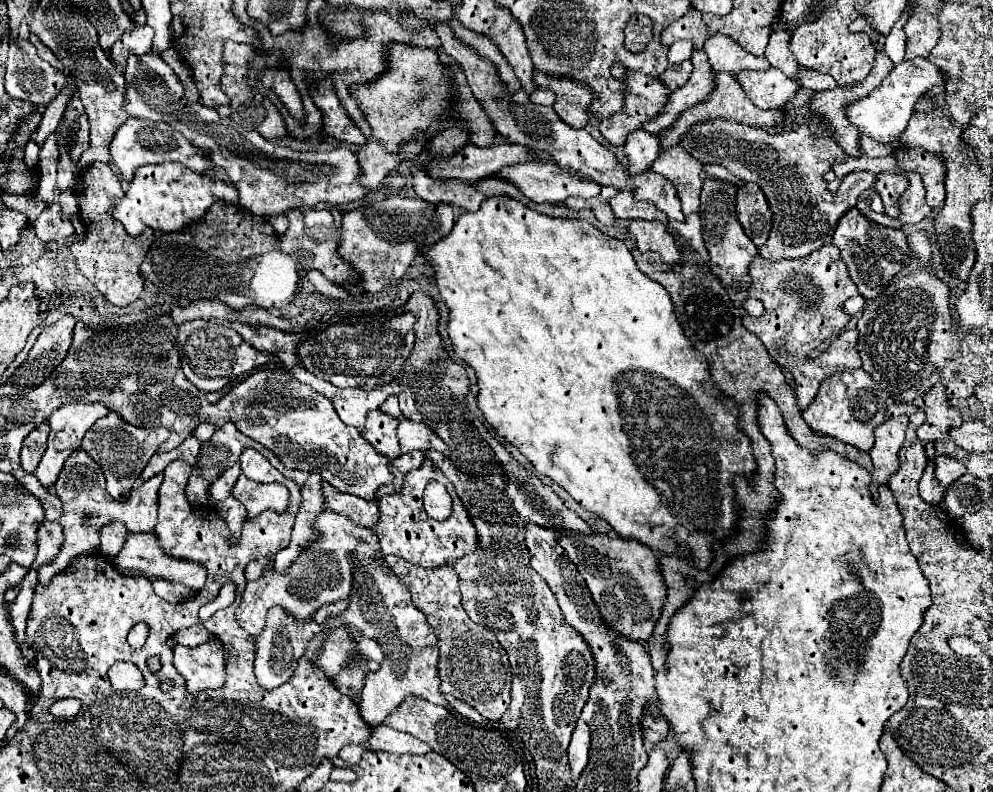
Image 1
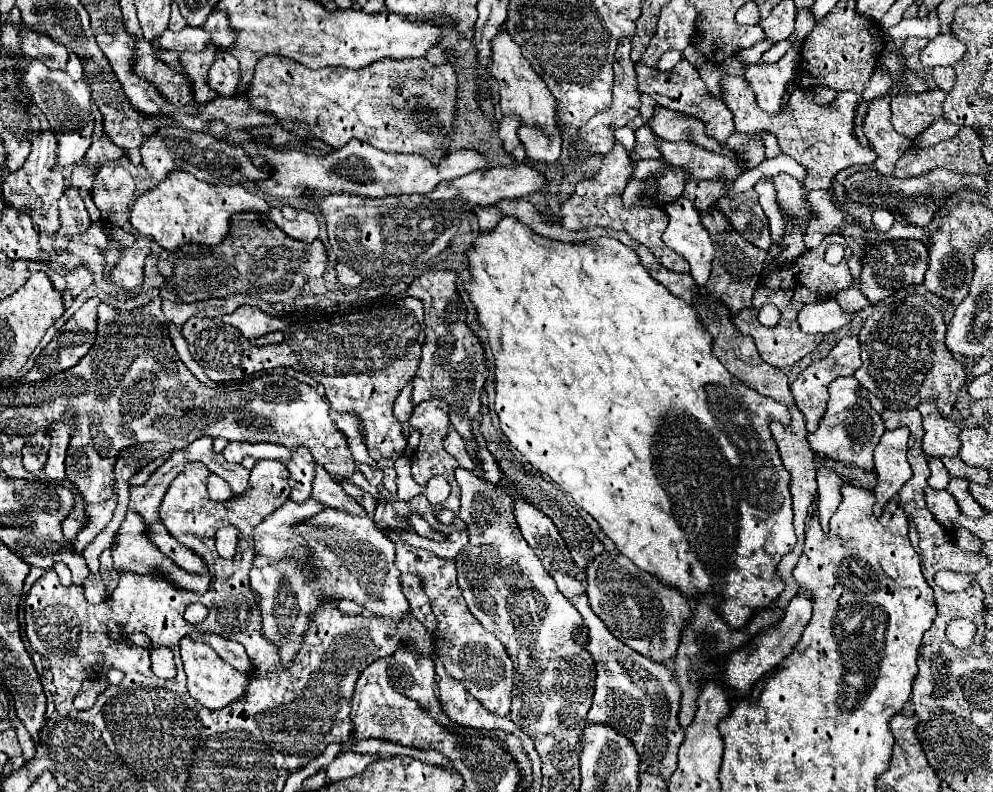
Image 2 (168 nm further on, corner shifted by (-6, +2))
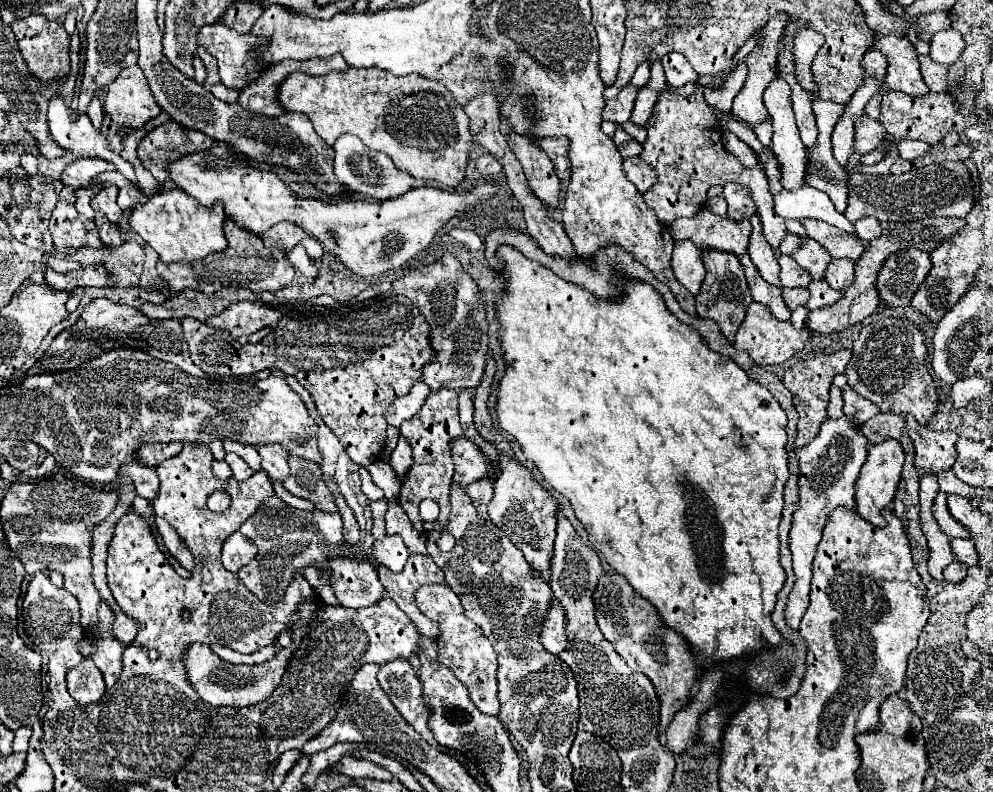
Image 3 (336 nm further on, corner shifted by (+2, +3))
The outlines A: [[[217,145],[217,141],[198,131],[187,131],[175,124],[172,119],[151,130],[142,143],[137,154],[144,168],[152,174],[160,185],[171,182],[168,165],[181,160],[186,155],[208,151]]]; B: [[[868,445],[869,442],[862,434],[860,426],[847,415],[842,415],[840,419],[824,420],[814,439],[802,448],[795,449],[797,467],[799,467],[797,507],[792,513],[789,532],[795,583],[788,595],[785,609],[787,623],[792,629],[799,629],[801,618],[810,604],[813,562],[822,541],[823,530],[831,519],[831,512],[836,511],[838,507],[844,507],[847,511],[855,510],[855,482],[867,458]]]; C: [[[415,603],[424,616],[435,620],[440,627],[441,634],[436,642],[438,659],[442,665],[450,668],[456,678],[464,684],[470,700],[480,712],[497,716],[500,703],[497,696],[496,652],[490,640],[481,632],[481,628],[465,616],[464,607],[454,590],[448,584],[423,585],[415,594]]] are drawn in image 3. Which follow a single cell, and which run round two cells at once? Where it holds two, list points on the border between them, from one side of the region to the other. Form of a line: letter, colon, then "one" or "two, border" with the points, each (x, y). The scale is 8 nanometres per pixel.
A: one
B: one
C: one

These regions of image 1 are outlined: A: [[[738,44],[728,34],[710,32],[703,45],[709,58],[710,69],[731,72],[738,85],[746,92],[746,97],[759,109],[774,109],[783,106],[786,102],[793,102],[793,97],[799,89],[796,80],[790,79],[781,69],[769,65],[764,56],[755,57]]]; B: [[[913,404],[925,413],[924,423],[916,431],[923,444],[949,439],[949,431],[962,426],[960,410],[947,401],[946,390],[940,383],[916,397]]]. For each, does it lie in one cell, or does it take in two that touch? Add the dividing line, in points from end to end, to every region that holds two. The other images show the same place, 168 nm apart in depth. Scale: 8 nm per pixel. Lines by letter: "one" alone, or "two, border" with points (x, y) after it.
A: two, border (768, 64), (764, 69), (744, 68), (737, 70), (733, 74)
B: one

